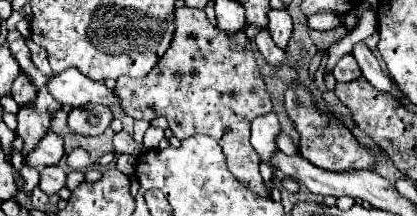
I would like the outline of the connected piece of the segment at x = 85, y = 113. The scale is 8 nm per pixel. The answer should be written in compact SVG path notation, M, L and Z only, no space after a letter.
M90 104L86 108L74 108L68 114L68 128L82 136L100 136L112 122L112 112L108 106Z

